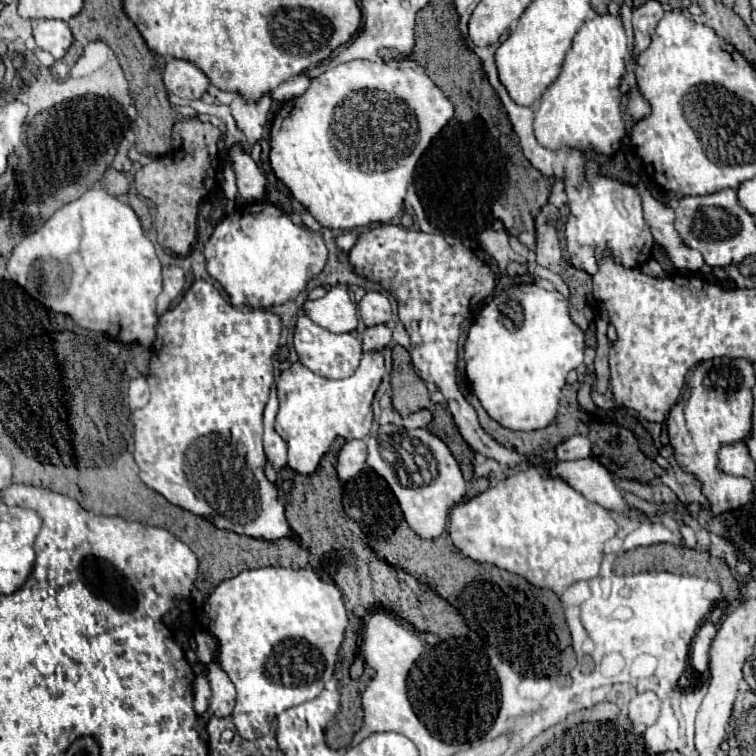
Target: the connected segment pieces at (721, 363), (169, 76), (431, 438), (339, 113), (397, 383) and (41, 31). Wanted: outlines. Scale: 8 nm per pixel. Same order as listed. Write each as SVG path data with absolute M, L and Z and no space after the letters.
M719 359L717 363L699 365L687 379L681 401L671 409L667 419L669 441L679 465L697 475L713 513L723 513L749 503L753 483L745 477L731 477L717 469L717 449L721 443L745 441L751 431L753 411L753 363L747 359Z
M171 59L165 65L163 81L165 87L181 99L199 99L209 87L207 75L197 65L185 59Z
M381 425L367 437L367 447L367 465L389 483L409 527L425 539L445 533L451 507L465 497L465 479L449 447L427 429L409 431L395 425Z
M349 61L349 63L341 63L337 67L327 69L319 77L311 79L309 89L303 95L287 101L281 107L281 111L277 113L277 117L273 121L273 127L271 127L271 155L269 155L271 169L289 187L289 191L293 193L293 197L301 205L305 205L309 209L309 213L323 227L347 231L347 229L365 227L365 225L371 225L371 223L389 223L403 209L403 199L405 199L407 187L411 183L411 179L407 179L407 177L413 177L413 171L415 171L415 165L417 165L419 157L429 147L431 139L451 121L453 113L455 113L453 103L445 97L445 93L421 69L399 69L399 67L389 67L387 63L373 63L373 61Z
M393 347L393 375L391 375L391 399L401 417L409 417L415 411L429 409L431 399L425 383L415 373L409 353L401 347Z
M41 19L33 29L33 37L37 45L49 51L55 59L61 59L73 43L73 33L69 23L57 19Z

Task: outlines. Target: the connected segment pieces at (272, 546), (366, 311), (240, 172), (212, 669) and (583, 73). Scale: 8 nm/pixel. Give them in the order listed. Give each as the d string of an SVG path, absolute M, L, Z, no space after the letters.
M129 451L121 453L113 461L107 461L105 465L83 467L77 485L79 491L83 493L81 505L87 511L93 511L97 515L119 515L129 521L139 521L143 525L163 527L171 531L175 537L179 537L179 541L189 545L189 549L199 559L199 575L193 589L195 599L205 599L221 581L231 579L245 569L257 569L257 567L303 569L309 565L309 551L299 547L293 539L281 539L279 543L269 543L263 539L243 537L233 531L217 529L211 521L197 517L185 509L179 509L177 505L171 505L163 495L155 493L139 479L139 467L135 465L133 455Z
M369 291L359 301L359 313L367 327L389 323L391 321L391 303L389 299L379 291Z
M239 149L231 151L231 161L237 173L237 189L239 189L239 203L255 203L263 201L267 193L267 179L263 171L255 165L251 155L241 153Z
M197 661L193 665L193 671L195 675L199 673L205 673L209 685L211 685L211 709L217 717L227 717L233 713L233 707L235 707L235 697L237 697L237 691L235 691L235 685L231 683L231 679L227 677L227 673L221 669L221 665L217 661L213 663L207 663L203 665L201 661Z
M597 15L587 19L577 31L571 49L565 55L559 77L547 87L535 113L535 137L549 149L561 145L577 149L595 149L613 155L625 131L619 101L619 79L625 73L627 37L619 15Z

